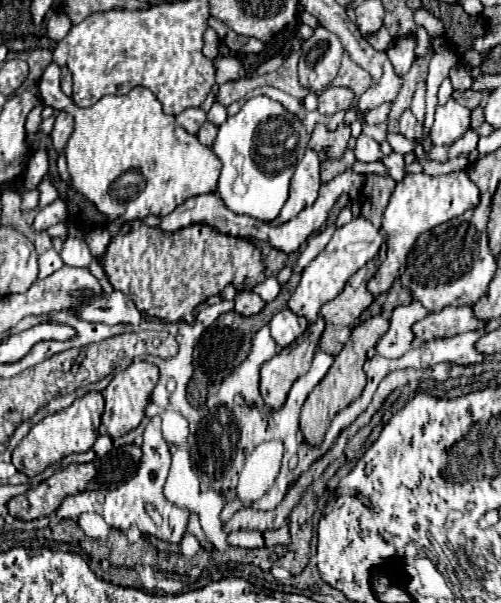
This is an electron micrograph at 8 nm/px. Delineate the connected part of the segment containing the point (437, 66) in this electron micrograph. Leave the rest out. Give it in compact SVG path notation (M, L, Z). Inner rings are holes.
M443 51L435 53L429 63L429 73L427 73L427 115L423 121L423 135L429 135L431 125L433 125L433 115L437 107L437 89L441 81L449 75L449 69L459 63L459 57L455 53Z

